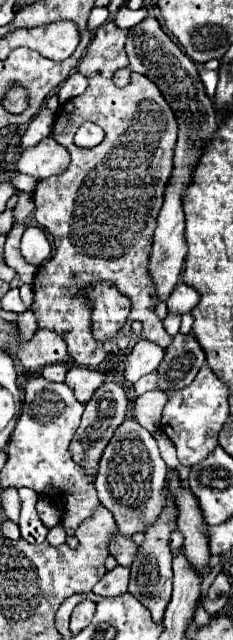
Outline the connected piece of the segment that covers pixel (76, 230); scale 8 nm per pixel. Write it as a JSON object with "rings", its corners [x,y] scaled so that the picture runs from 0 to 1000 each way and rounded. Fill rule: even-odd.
{"rings":[[[455,33],[421,42],[369,77],[369,89],[352,89],[335,102],[335,111],[378,120],[386,133],[369,145],[249,170],[223,195],[223,214],[300,236],[309,252],[275,270],[163,283],[137,302],[146,342],[206,358],[240,389],[240,398],[172,417],[146,436],[137,486],[180,514],[223,514],[283,530],[318,567],[386,570],[395,577],[472,552],[558,552],[601,530],[635,530],[695,545],[738,536],[738,527],[704,517],[695,502],[661,489],[635,398],[704,292],[738,267],[764,192],[687,139],[635,120],[567,114],[541,136],[515,139],[489,133],[481,120],[498,108],[549,105],[532,80],[541,58],[549,48],[506,45],[489,33]],[[361,189],[395,189],[446,202],[455,217],[421,230],[343,233],[318,227],[318,208]],[[412,436],[498,445],[567,473],[524,514],[489,530],[429,536],[395,527],[395,480],[352,461]],[[575,502],[609,505],[609,520],[592,523],[567,517]],[[532,523],[558,527],[558,539],[515,545],[498,533]]]}

